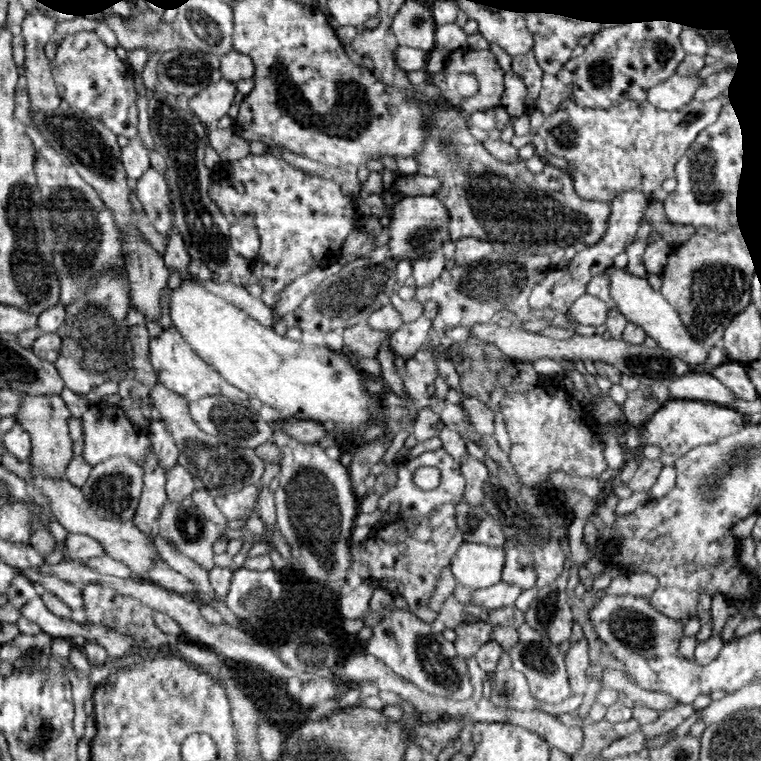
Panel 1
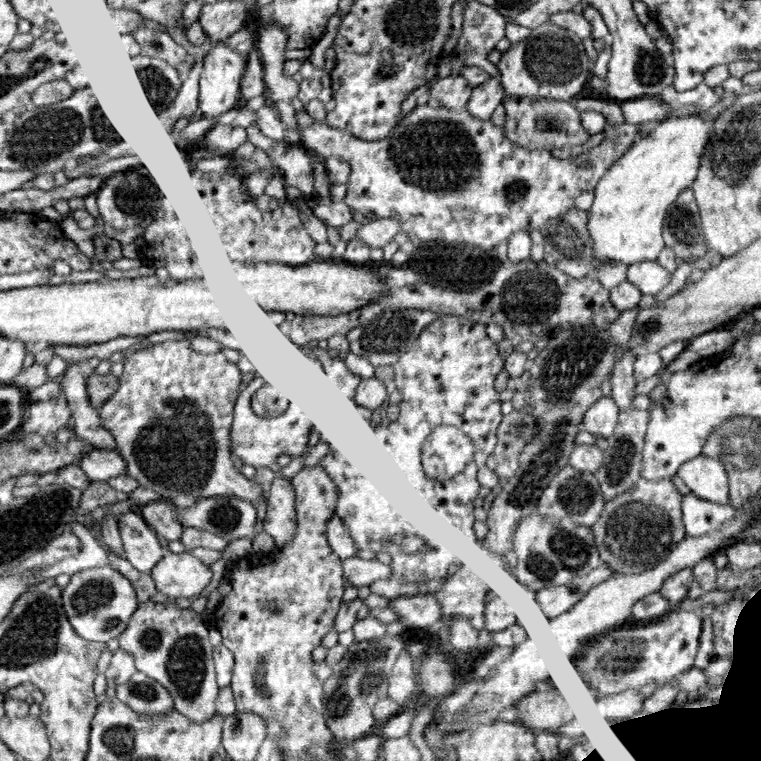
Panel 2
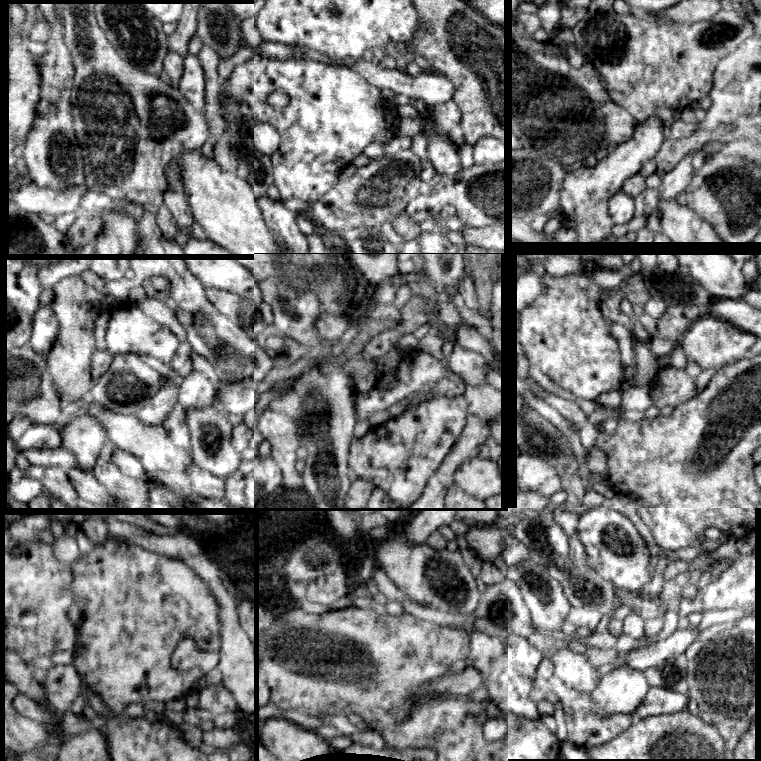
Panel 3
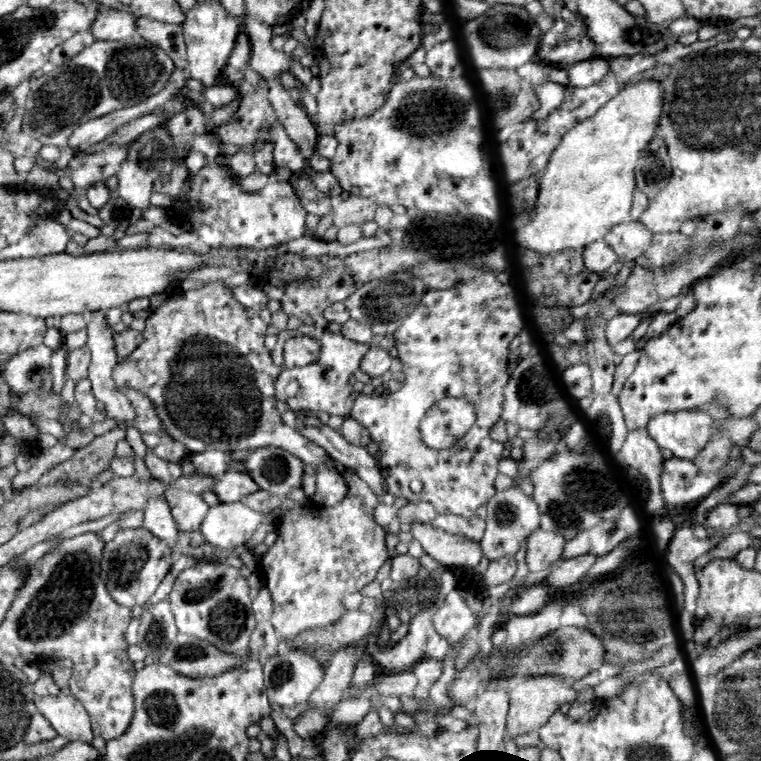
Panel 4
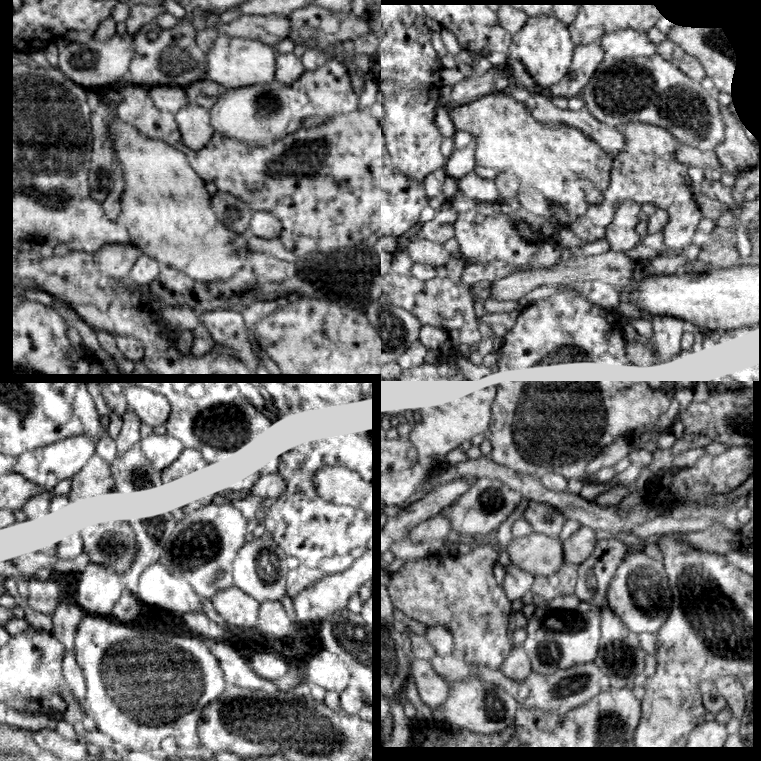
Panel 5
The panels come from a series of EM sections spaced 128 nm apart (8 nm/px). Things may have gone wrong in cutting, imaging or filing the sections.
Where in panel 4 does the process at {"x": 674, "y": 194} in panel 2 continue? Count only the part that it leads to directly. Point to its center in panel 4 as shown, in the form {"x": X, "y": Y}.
{"x": 587, "y": 185}

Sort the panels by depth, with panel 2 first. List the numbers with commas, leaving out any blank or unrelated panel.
2, 4, 5, 3, 1

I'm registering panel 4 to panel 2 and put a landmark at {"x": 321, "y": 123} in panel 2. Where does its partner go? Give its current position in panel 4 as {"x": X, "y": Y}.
{"x": 310, "y": 96}

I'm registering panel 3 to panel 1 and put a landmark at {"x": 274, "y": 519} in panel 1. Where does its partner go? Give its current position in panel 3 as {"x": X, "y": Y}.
{"x": 273, "y": 411}

